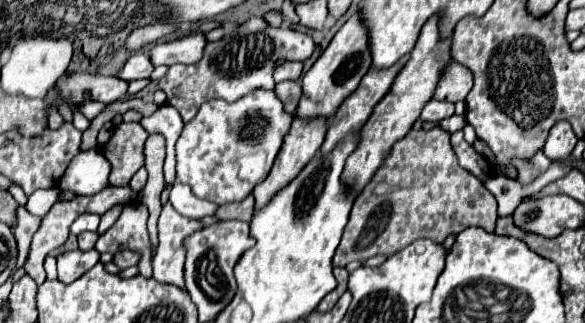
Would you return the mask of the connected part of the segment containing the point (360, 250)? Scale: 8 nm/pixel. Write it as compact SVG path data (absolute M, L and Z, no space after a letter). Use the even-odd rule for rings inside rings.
M439 127L431 131L411 129L391 147L389 157L383 159L373 179L357 195L333 263L345 267L351 261L365 263L377 253L389 257L415 239L443 243L449 235L457 235L467 227L495 231L495 221L495 197L475 175L459 167L449 143L449 133Z

